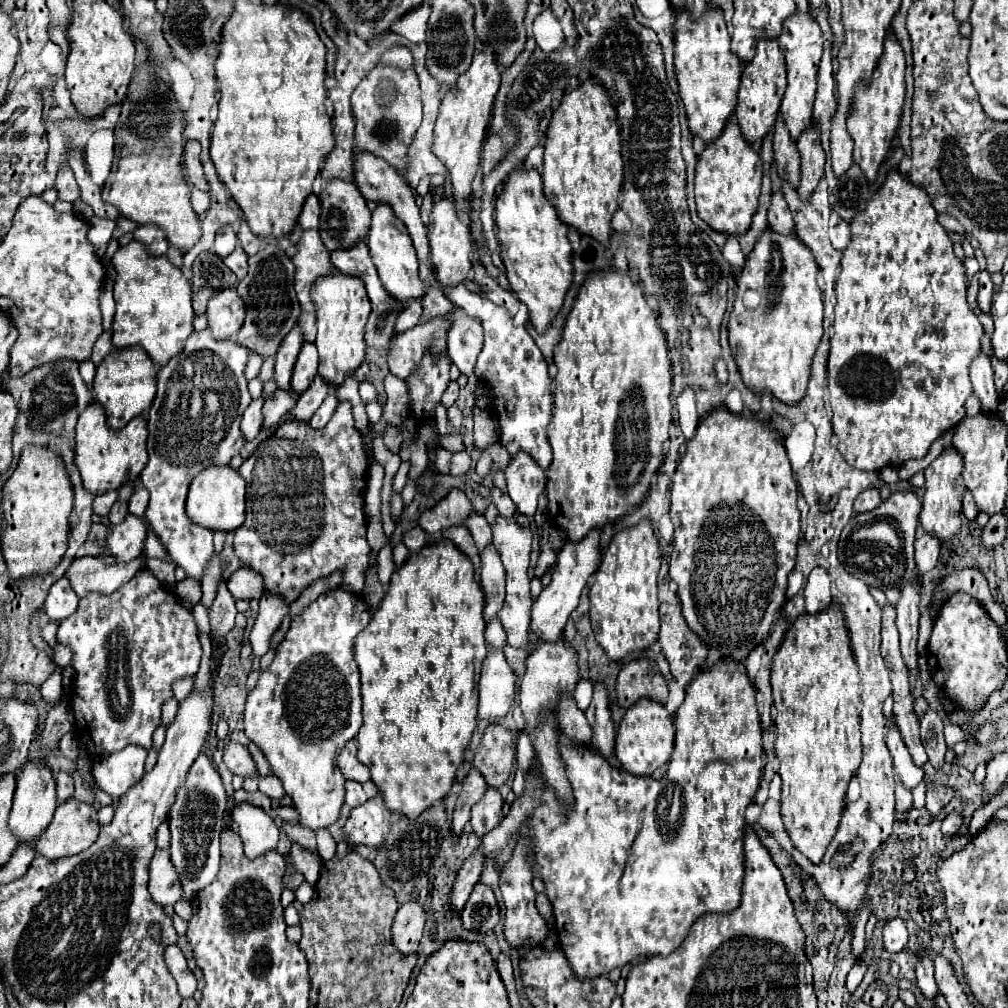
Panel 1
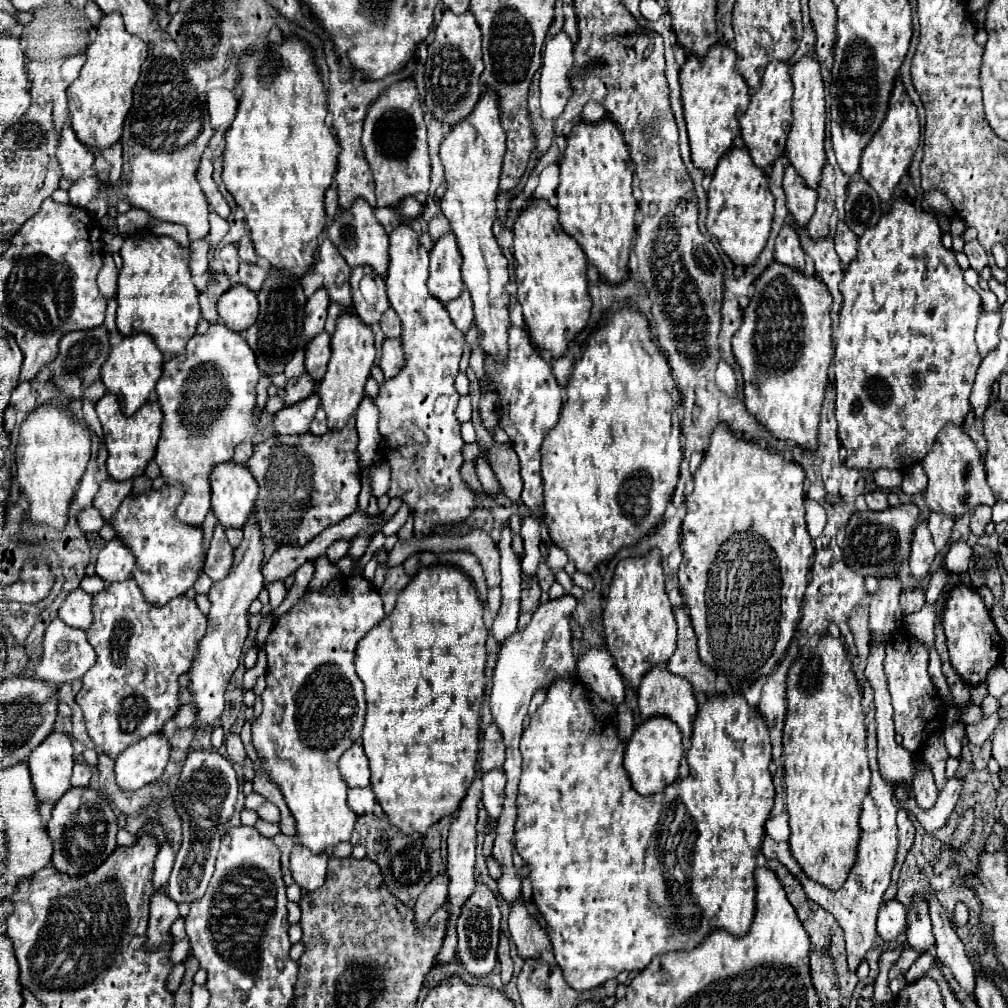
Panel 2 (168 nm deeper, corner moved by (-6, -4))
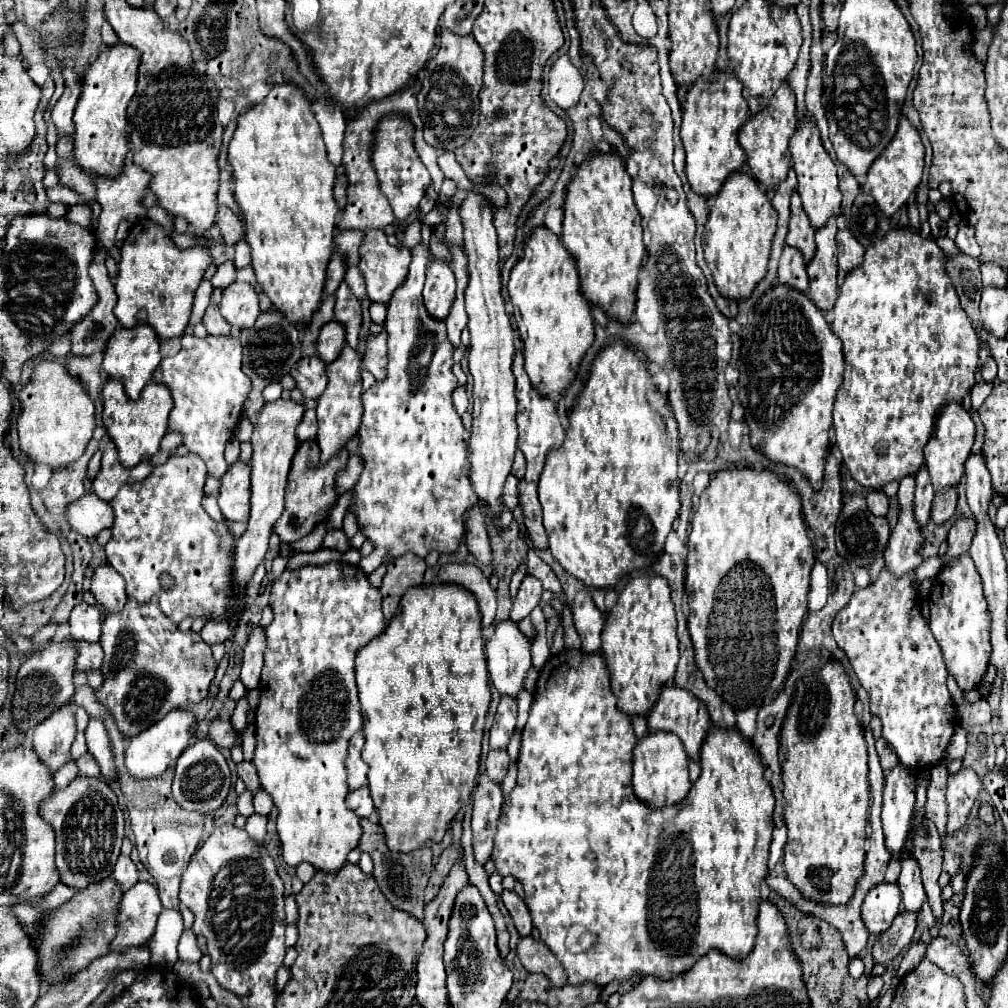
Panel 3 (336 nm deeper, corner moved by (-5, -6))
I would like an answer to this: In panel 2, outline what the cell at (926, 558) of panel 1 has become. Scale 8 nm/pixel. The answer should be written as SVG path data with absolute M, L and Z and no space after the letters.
M930 514L928 518L928 530L932 534L932 540L934 540L934 546L938 552L942 552L950 540L950 534L952 534L952 526L954 526L954 520L948 518L948 516L940 516L940 514Z

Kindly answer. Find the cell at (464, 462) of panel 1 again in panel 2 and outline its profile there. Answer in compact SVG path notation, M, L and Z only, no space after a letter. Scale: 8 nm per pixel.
M476 456L474 458L474 468L476 468L478 480L480 480L480 484L486 492L498 492L500 490L500 484L498 484L498 480L496 480L496 476L494 476L494 472L492 472L492 468L486 460Z

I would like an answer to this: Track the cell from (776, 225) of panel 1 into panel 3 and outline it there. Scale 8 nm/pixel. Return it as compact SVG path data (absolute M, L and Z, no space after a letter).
M785 246L783 256L779 260L779 284L785 284L799 292L805 292L809 286L803 256L791 246Z

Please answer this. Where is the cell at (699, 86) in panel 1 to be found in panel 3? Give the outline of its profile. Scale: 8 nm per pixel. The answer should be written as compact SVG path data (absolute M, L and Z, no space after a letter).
M715 72L711 80L699 78L687 92L683 104L683 124L681 140L685 146L685 174L691 188L703 196L717 196L727 176L743 170L745 154L739 146L739 130L749 120L747 100L743 98L743 86L733 74Z

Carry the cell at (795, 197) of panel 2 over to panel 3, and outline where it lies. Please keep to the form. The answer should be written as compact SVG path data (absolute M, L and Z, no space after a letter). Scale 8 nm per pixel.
M797 194L791 196L791 222L789 222L787 244L803 254L805 264L809 264L811 258L815 256L815 230L807 222L807 214L803 212L801 198Z

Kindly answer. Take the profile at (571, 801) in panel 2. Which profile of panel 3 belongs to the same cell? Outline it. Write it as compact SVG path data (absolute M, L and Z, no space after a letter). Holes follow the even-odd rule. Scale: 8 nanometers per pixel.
M563 648L555 656L551 656L543 668L539 670L537 688L535 688L535 700L529 710L529 720L523 728L523 742L519 752L519 772L517 772L517 784L511 790L511 794L503 802L503 810L499 816L499 826L495 834L495 848L491 854L491 860L497 866L497 872L501 876L513 876L523 884L525 890L525 902L533 918L533 926L541 932L543 944L547 944L557 958L561 960L563 968L569 974L569 984L575 982L593 982L597 986L605 986L611 980L631 980L635 974L655 976L659 980L671 980L685 970L689 970L701 956L705 956L709 950L719 950L729 958L745 958L755 944L757 938L757 914L759 914L759 902L761 902L761 882L767 876L767 860L769 860L769 844L771 844L771 832L773 832L773 790L769 782L765 780L761 766L759 752L755 746L751 746L749 740L745 740L739 732L733 730L721 730L713 728L703 746L701 746L701 776L693 784L689 796L679 802L673 808L663 808L655 812L645 802L641 802L631 788L631 758L633 748L637 746L637 736L631 726L631 718L617 710L615 696L609 686L609 672L605 666L605 660L601 654L585 654L583 648ZM571 928L583 928L585 934L593 936L589 944L575 946L567 942L567 936Z

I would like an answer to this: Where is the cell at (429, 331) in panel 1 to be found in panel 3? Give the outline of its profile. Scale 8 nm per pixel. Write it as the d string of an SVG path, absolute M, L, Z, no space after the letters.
M381 330L379 334L369 334L367 338L367 348L363 350L363 368L369 370L375 380L383 380L387 370L387 334Z

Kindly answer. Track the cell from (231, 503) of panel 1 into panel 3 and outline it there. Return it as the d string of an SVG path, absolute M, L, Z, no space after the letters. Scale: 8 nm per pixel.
M235 462L221 478L219 508L229 522L247 522L251 498L251 466L247 462Z

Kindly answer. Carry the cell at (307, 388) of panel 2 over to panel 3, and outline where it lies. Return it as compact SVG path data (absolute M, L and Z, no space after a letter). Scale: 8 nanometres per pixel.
M313 354L309 358L303 358L295 364L295 370L291 370L291 376L297 380L297 388L303 392L305 398L319 398L327 386L327 364Z

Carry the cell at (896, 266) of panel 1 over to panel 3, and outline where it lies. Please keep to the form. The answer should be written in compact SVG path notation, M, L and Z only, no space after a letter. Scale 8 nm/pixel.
M893 228L883 240L875 242L873 246L867 248L865 260L861 266L851 270L841 288L839 288L839 298L835 302L835 314L833 314L833 334L841 338L843 342L843 356L845 356L845 376L843 384L837 392L837 402L833 410L833 426L835 426L835 446L843 454L843 464L849 470L851 478L873 490L881 490L887 482L891 480L901 480L905 476L913 476L921 466L923 466L923 446L931 438L931 430L935 428L935 418L939 410L945 406L949 400L963 400L963 396L973 388L975 384L975 370L977 370L977 334L971 328L971 322L965 314L965 310L959 304L957 292L951 286L951 280L947 280L945 272L947 264L947 254L935 244L933 238L923 238L919 232L911 228Z

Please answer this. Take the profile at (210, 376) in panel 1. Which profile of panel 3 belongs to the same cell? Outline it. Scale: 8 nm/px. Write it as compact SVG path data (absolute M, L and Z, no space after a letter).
M183 336L183 348L179 354L161 360L163 382L173 394L173 410L169 416L169 428L175 428L183 436L183 444L207 464L209 476L221 478L227 472L223 450L227 440L239 422L243 402L249 394L249 378L241 372L241 342L239 338L207 336L195 338Z

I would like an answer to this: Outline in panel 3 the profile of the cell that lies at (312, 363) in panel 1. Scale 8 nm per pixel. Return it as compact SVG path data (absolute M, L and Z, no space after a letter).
M337 320L327 322L317 338L317 354L323 358L325 364L331 364L345 344L345 326Z

